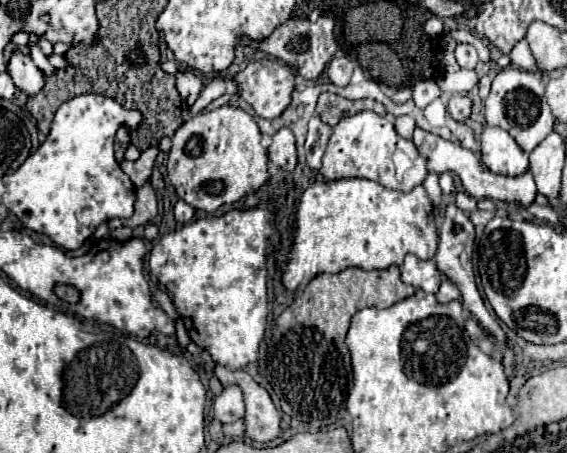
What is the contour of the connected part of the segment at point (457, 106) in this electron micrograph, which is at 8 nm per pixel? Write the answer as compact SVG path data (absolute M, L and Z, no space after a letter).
M460 94L450 96L450 100L448 100L448 114L456 122L466 120L470 116L470 106L472 106L472 102L470 102L468 96L460 96Z

